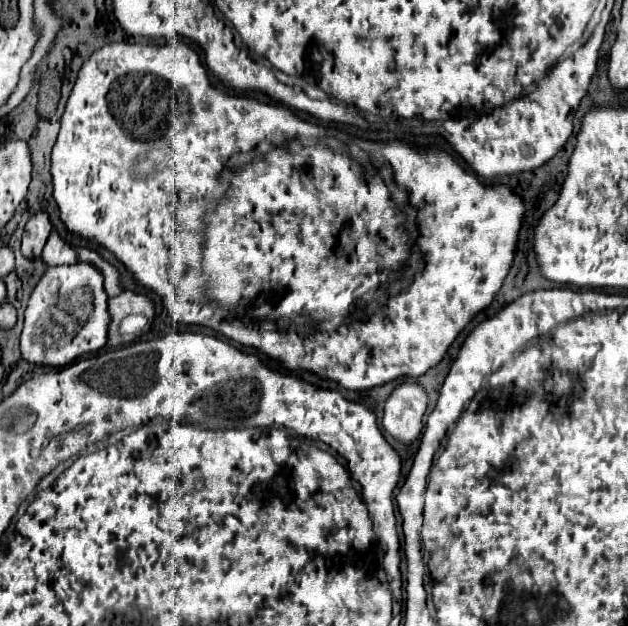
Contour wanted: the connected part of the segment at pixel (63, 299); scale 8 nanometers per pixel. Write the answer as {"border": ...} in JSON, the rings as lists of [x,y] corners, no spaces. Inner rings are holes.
{"border":[[[83,261],[47,267],[25,309],[25,327],[21,333],[23,359],[39,365],[65,367],[77,357],[103,349],[109,339],[111,323],[107,303],[109,297],[103,287],[103,275],[97,267]]]}

